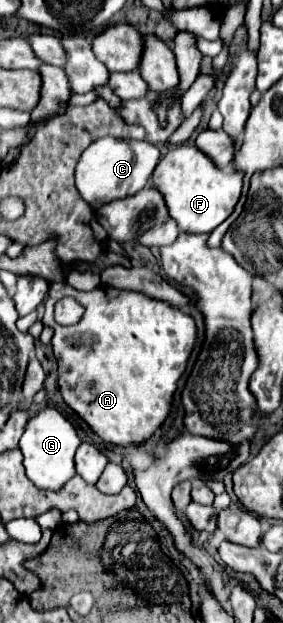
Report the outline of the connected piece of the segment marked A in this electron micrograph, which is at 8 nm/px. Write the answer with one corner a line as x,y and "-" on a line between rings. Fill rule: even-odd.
61,280
53,282
49,288
43,324
55,330
53,352
59,362
59,388
63,398
67,406
95,430
95,434
113,444
139,444
165,422
177,390
177,380
185,372
189,352
197,340
197,328
189,314
141,292
119,290
115,286
99,286
91,292
79,292
-
63,296
73,296
85,308
83,318
75,326
59,326
53,318
53,304

